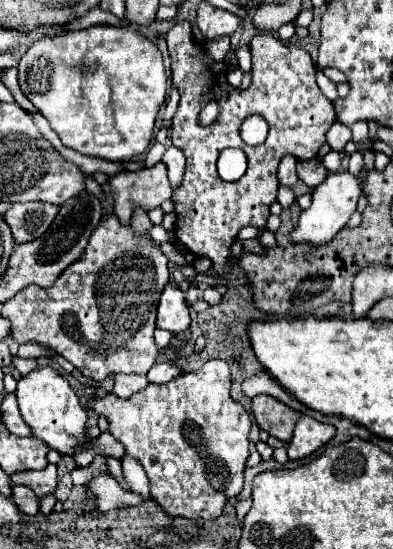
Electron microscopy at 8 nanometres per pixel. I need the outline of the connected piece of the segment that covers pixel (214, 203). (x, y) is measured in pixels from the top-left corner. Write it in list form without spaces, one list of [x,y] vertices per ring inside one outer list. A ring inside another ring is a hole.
[[[176,22],[166,34],[166,42],[168,42],[170,58],[172,58],[172,82],[178,90],[178,94],[180,94],[180,104],[178,104],[178,110],[176,110],[176,116],[174,116],[174,126],[172,126],[170,138],[172,138],[172,144],[176,148],[180,148],[186,156],[186,172],[182,176],[180,186],[172,192],[172,202],[174,202],[174,210],[176,210],[176,216],[178,216],[174,234],[196,256],[210,258],[212,270],[222,276],[222,274],[228,274],[232,270],[230,248],[232,248],[232,242],[236,240],[240,228],[244,228],[244,226],[264,228],[266,226],[266,220],[270,216],[270,204],[276,200],[278,186],[280,186],[278,176],[276,176],[280,160],[286,154],[292,154],[298,160],[310,160],[318,154],[320,146],[326,142],[328,128],[336,122],[334,104],[328,98],[324,98],[324,94],[320,92],[320,88],[316,84],[316,66],[312,64],[310,54],[302,48],[284,46],[270,32],[258,32],[250,42],[250,48],[252,48],[252,84],[248,86],[248,90],[232,88],[228,84],[228,80],[226,80],[228,64],[224,60],[216,62],[204,52],[204,48],[192,36],[190,22]],[[210,100],[218,102],[220,112],[210,126],[200,126],[200,112]],[[250,114],[260,114],[270,124],[268,138],[260,146],[244,144],[244,140],[240,138],[240,132],[238,132],[240,124]],[[228,146],[236,146],[236,148],[244,150],[244,154],[248,156],[248,170],[238,182],[224,182],[216,172],[216,160],[218,160],[220,152]]]

